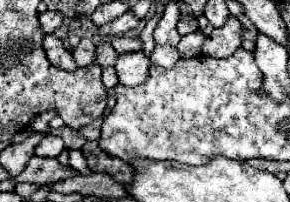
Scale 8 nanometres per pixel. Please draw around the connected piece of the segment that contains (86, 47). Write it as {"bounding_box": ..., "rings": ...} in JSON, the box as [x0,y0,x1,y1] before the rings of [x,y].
{"bounding_box":[73,38,95,66],"rings":[[[83,38],[79,42],[79,46],[73,50],[73,58],[77,62],[77,66],[91,66],[95,64],[95,44],[87,38]]]}

